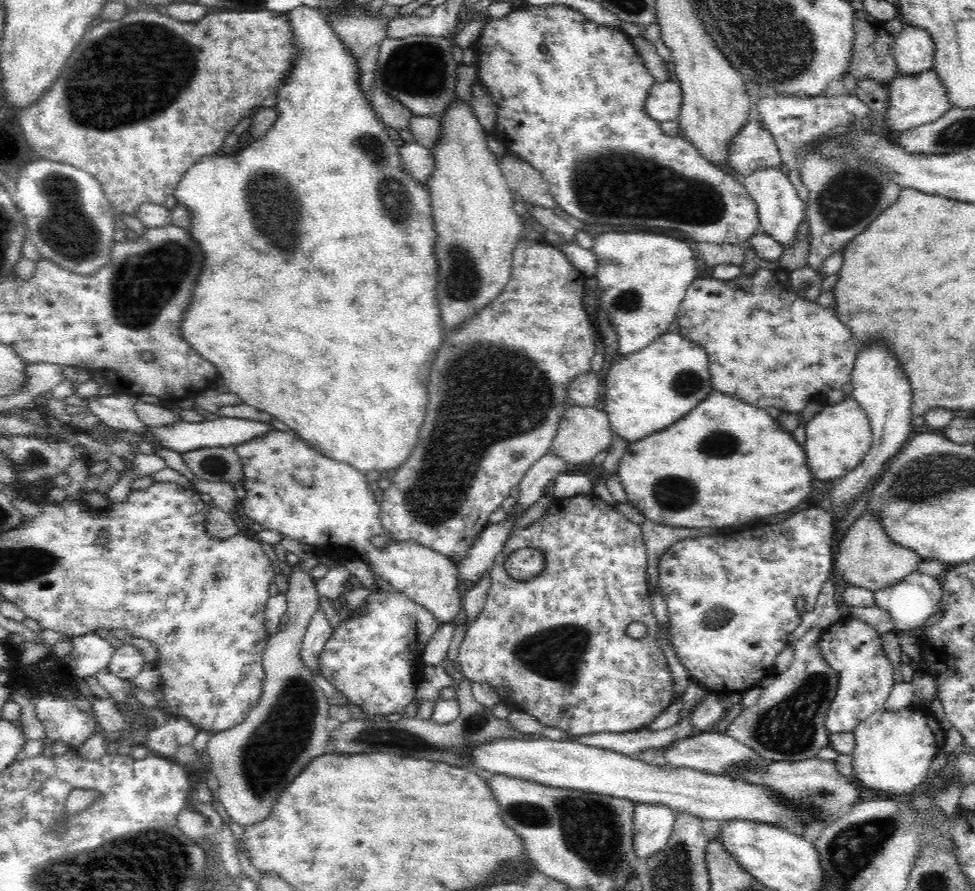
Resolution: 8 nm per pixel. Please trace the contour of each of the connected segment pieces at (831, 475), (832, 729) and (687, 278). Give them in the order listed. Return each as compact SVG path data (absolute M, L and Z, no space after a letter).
M848 395L840 402L826 404L805 424L804 452L813 478L834 480L848 474L862 462L864 454L872 446L872 425L860 403Z
M856 618L842 619L827 629L817 648L823 659L839 674L836 696L825 718L826 730L832 734L853 730L876 711L885 710L885 702L895 684L893 667L882 647L882 635L870 624Z
M604 232L593 239L593 251L597 260L595 276L598 280L598 309L604 310L617 332L618 350L616 355L623 357L652 344L656 337L667 332L674 324L681 302L688 288L694 282L696 260L694 250L685 241L662 236L662 234L642 234L642 232Z

